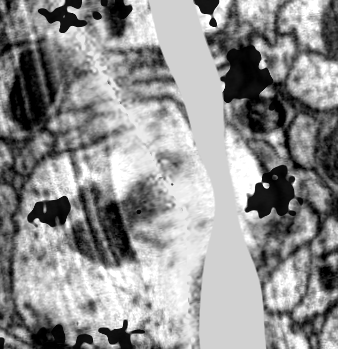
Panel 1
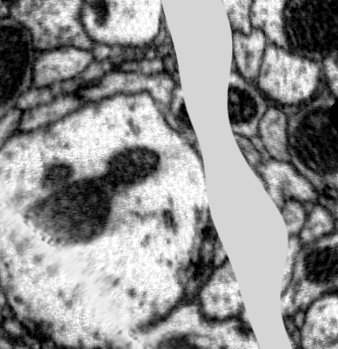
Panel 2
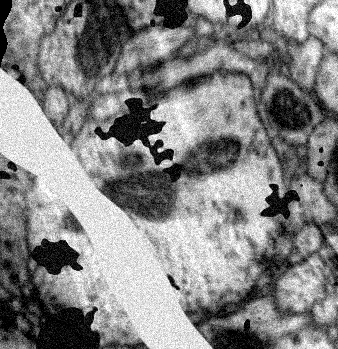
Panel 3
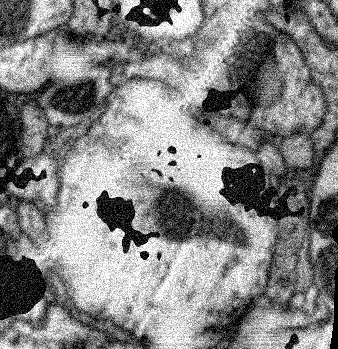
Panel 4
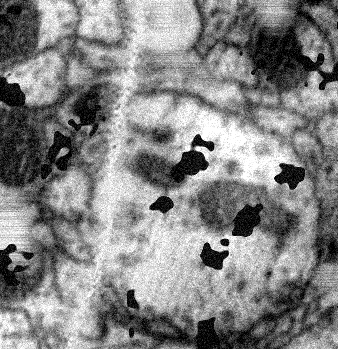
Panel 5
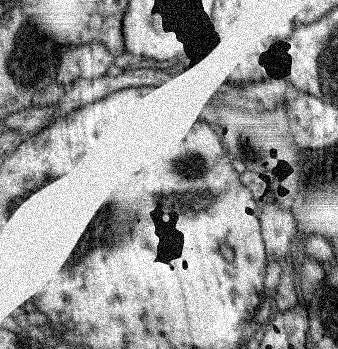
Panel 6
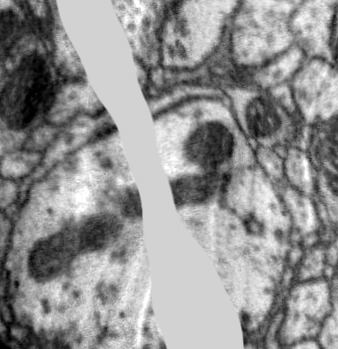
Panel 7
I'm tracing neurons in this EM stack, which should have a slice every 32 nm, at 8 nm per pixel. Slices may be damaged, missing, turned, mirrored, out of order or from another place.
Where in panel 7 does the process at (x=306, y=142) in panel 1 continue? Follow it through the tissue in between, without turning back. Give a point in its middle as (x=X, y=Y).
(x=300, y=173)

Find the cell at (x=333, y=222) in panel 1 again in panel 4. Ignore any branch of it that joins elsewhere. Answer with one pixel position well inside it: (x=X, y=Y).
(x=3, y=217)

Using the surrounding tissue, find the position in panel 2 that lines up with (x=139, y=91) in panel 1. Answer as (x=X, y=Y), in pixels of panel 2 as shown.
(x=119, y=84)

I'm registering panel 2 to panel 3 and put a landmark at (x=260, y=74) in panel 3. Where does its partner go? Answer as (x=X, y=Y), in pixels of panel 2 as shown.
(x=160, y=89)

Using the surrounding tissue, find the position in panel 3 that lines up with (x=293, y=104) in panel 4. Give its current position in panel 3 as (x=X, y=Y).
(x=64, y=61)

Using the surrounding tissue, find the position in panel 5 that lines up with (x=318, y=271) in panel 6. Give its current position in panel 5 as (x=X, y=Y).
(x=36, y=233)

